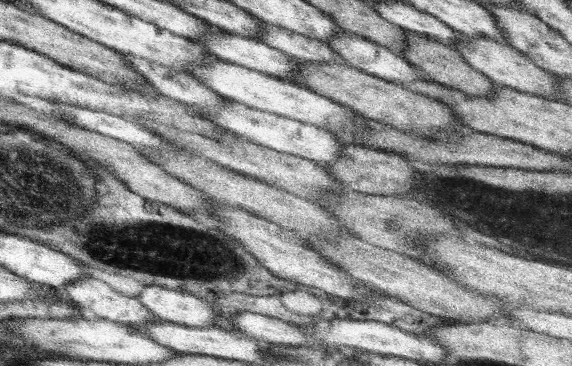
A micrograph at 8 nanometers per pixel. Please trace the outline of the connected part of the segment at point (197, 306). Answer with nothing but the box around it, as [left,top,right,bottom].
[136,286,222,327]

